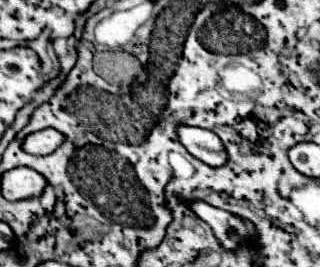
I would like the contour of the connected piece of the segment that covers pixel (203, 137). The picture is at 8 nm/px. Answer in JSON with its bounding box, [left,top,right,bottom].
[178,125,228,169]

